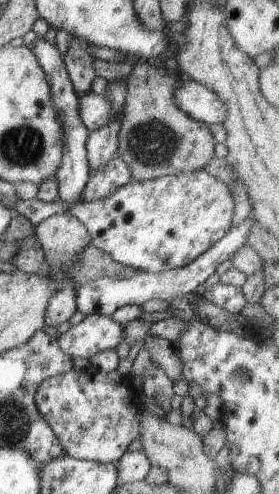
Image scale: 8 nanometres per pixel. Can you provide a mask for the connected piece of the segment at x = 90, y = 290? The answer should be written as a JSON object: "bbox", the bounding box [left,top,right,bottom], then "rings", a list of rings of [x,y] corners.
{"bbox":[75,214,255,316],"rings":[[[251,214],[245,221],[236,227],[231,227],[229,232],[205,253],[199,255],[192,263],[179,269],[173,269],[159,274],[149,272],[139,272],[130,278],[99,278],[87,284],[75,285],[76,311],[85,316],[92,314],[111,316],[117,309],[127,305],[142,306],[149,300],[159,299],[159,301],[171,301],[188,294],[196,292],[198,285],[204,283],[217,267],[232,256],[247,243],[247,237],[253,229],[255,217]]]}

